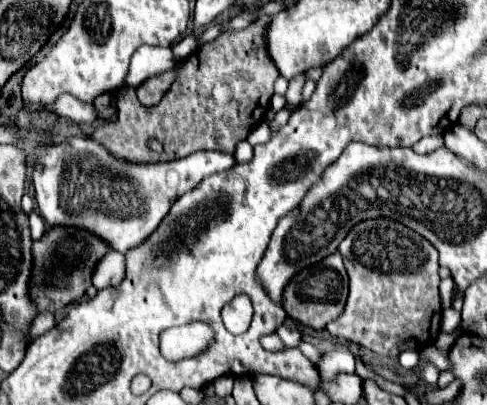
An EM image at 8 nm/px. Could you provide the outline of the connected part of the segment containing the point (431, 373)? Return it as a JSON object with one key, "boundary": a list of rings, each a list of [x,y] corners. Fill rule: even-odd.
{"boundary":[[[424,361],[424,367],[422,367],[422,381],[436,387],[436,381],[438,381],[438,375],[440,375],[440,369],[436,369],[432,363],[426,363]]]}

